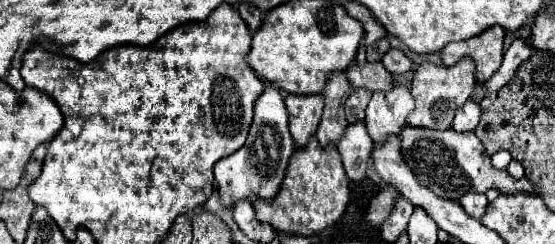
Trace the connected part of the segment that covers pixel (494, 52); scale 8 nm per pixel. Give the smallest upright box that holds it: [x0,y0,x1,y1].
[440,26,504,84]

